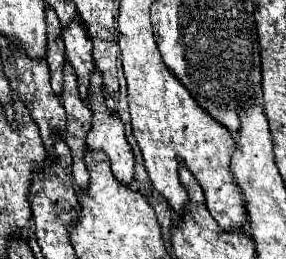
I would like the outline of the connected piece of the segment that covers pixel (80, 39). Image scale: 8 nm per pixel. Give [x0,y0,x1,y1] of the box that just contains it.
[62,17,94,103]

